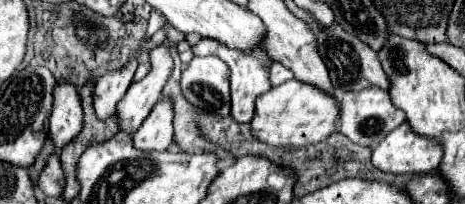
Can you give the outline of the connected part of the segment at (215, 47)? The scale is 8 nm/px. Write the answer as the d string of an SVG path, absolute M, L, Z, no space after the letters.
M208 37L200 39L198 45L192 47L192 53L194 55L216 55L230 67L230 91L232 91L232 111L230 111L230 115L238 123L250 123L250 119L254 117L256 97L270 89L270 79L268 79L270 57L262 49L250 49L250 53L244 55L240 49L230 49L228 45L222 45L220 41L214 41L214 39L208 39Z

